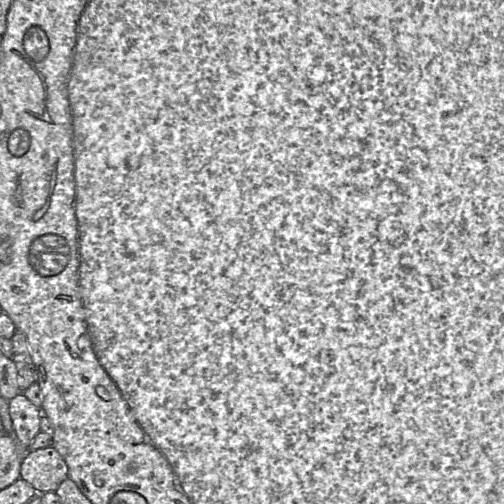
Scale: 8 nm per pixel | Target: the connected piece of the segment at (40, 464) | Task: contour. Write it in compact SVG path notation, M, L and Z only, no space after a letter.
M53 447L29 450L21 461L20 478L30 483L38 494L55 492L68 477L68 466Z

